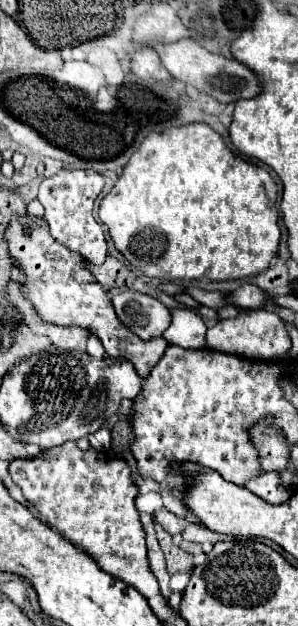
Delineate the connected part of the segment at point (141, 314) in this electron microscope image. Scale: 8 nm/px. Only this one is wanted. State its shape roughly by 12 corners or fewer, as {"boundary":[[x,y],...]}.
{"boundary":[[132,290],[112,296],[118,318],[142,340],[168,328],[168,308]]}

